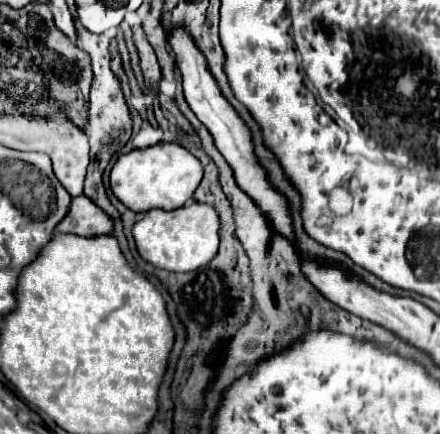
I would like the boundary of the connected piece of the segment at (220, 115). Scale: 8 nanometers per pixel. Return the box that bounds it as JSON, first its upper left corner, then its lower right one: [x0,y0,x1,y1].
[168,29,294,241]

